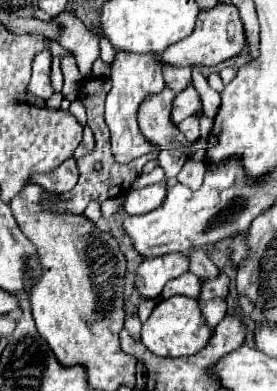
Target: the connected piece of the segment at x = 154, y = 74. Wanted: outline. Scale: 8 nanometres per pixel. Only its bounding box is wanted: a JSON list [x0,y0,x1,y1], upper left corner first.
[106,51,164,163]

